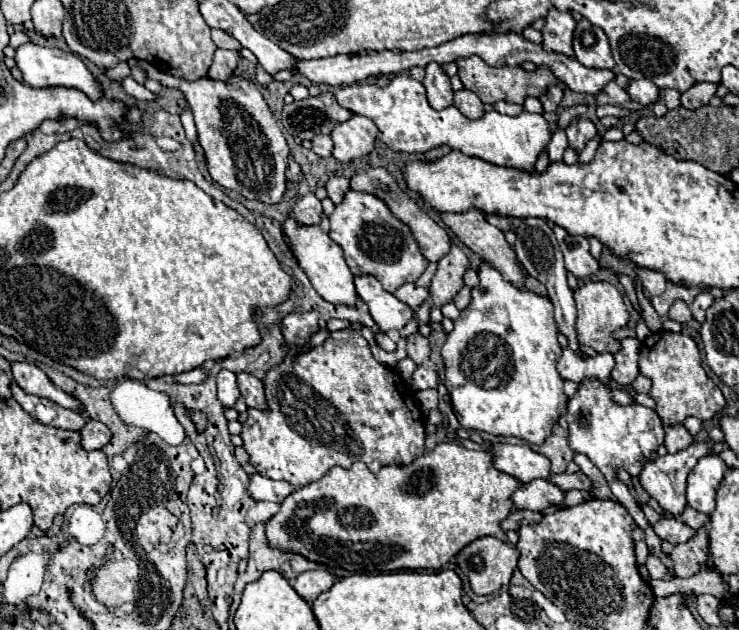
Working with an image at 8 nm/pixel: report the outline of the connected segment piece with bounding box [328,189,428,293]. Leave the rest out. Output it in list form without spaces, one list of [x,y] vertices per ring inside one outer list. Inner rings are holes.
[[[350,189],[344,195],[344,201],[336,205],[334,213],[330,215],[328,235],[334,243],[342,247],[344,259],[354,275],[376,277],[388,293],[394,293],[404,283],[414,283],[428,265],[408,225],[392,217],[392,211],[388,209],[388,205],[384,205],[380,197],[370,193],[360,193]],[[362,233],[364,233],[364,243],[360,243]]]

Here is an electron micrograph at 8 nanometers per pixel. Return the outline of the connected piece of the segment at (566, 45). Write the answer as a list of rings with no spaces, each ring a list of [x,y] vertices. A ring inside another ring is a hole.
[[[550,9],[546,15],[546,25],[542,27],[542,49],[572,57],[574,29],[576,29],[576,21],[572,19],[570,13],[560,13],[558,9]]]

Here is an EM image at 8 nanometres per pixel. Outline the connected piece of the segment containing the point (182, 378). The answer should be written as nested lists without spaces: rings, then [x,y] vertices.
[[[196,368],[192,371],[175,375],[175,380],[178,383],[201,383],[207,376],[207,371],[202,368]]]

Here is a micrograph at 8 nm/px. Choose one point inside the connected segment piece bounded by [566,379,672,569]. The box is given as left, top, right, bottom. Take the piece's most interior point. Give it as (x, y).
(611, 435)

